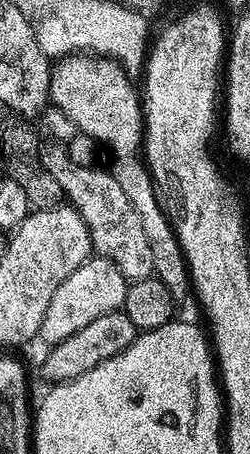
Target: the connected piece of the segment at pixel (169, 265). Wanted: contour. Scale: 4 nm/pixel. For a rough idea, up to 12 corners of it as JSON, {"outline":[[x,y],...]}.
{"outline":[[83,52],[51,67],[51,105],[112,153],[173,299],[188,263],[142,145],[142,98],[123,66]]}

